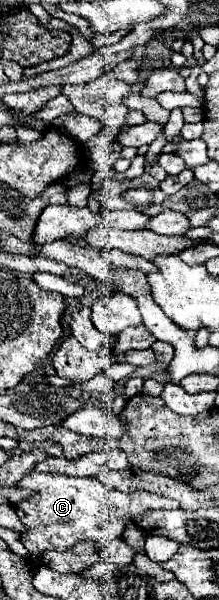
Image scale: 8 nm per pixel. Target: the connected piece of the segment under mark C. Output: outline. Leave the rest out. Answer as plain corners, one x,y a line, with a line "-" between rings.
31,471
17,483
17,487
33,491
33,495
21,501
21,521
27,527
27,531
21,533
21,537
33,557
39,557
47,549
65,551
83,539
111,541
121,537
121,531
129,525
139,527
139,519
143,519
147,511
179,509
177,501
159,497
155,493
121,493
117,489
107,487
99,479
81,479
57,473
51,475

